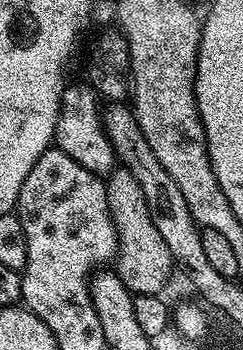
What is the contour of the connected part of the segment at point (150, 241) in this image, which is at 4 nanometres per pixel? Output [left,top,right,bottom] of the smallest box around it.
[105,169,175,295]

